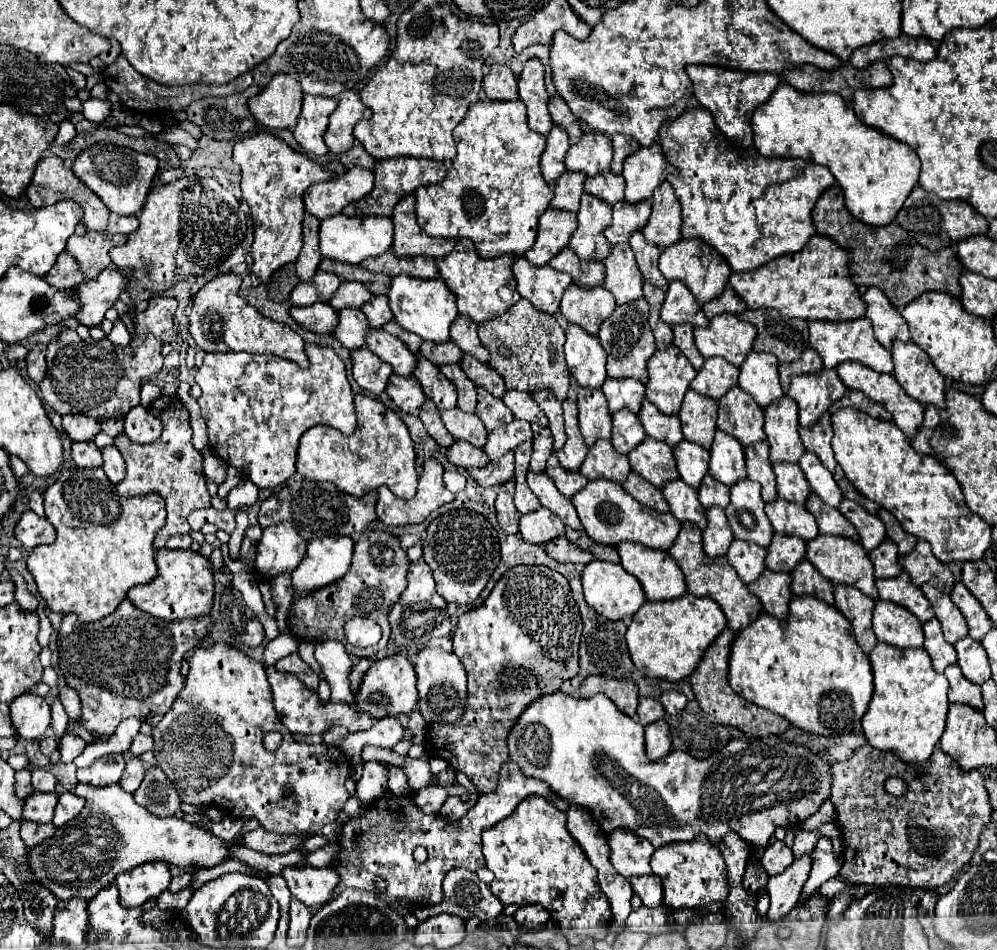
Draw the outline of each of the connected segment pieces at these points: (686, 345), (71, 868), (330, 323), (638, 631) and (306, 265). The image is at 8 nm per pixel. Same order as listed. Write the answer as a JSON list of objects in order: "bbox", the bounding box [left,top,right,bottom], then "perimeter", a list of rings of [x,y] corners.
[{"bbox":[672,324,704,370],"perimeter":[[[676,324],[672,328],[674,328],[674,346],[682,350],[682,354],[692,362],[696,370],[700,370],[704,364],[704,358],[694,344],[694,336],[692,336],[694,328],[690,324]]]},{"bbox":[26,782,228,900],"perimeter":[[[80,782],[72,792],[86,798],[86,806],[78,818],[56,830],[50,840],[26,850],[30,870],[38,876],[40,884],[46,884],[46,888],[54,892],[58,900],[70,900],[76,896],[90,900],[104,886],[112,884],[120,872],[144,862],[164,860],[178,868],[208,868],[228,858],[226,844],[222,844],[218,836],[174,816],[158,818],[150,814],[118,784],[94,788],[92,784]]]},{"bbox":[290,304,338,334],"perimeter":[[[312,304],[306,308],[290,308],[290,314],[298,324],[316,334],[332,334],[338,326],[338,312],[330,304]]]},{"bbox":[626,594,724,682],"perimeter":[[[686,594],[668,602],[646,602],[628,626],[626,644],[634,666],[644,676],[680,682],[698,668],[702,656],[724,628],[724,612],[714,600],[694,598],[692,594]]]},{"bbox":[296,214,322,280],"perimeter":[[[310,214],[304,216],[304,248],[296,260],[296,272],[300,280],[310,280],[316,274],[318,264],[322,260],[320,242],[318,242],[318,226],[320,226],[318,218]]]}]

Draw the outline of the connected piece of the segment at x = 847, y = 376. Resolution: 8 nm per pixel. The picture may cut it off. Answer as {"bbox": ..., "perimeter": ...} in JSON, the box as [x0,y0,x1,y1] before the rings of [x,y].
{"bbox":[836,362,924,438],"perimeter":[[[844,362],[840,366],[836,366],[836,372],[840,376],[840,380],[846,384],[846,388],[850,390],[860,390],[864,392],[870,400],[882,404],[884,408],[890,410],[890,414],[894,416],[894,424],[908,436],[912,438],[918,430],[918,426],[922,424],[922,418],[924,418],[924,406],[918,404],[918,400],[906,396],[906,392],[902,392],[902,388],[898,388],[898,382],[894,380],[892,374],[878,374],[874,372],[872,368],[868,366],[862,366],[858,362]]]}

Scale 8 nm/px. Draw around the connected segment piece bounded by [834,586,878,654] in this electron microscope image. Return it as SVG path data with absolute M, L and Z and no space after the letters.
M836 586L834 598L836 598L836 608L850 620L858 646L862 648L864 654L870 654L872 648L878 644L872 632L874 600L864 596L858 588L852 586Z

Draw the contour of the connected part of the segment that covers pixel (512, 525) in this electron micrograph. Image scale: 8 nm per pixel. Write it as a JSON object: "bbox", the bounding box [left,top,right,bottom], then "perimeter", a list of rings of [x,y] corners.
{"bbox":[496,480,520,534],"perimeter":[[[510,480],[498,488],[496,512],[498,512],[498,522],[500,522],[502,530],[506,534],[518,534],[520,512],[514,506],[514,480]]]}

